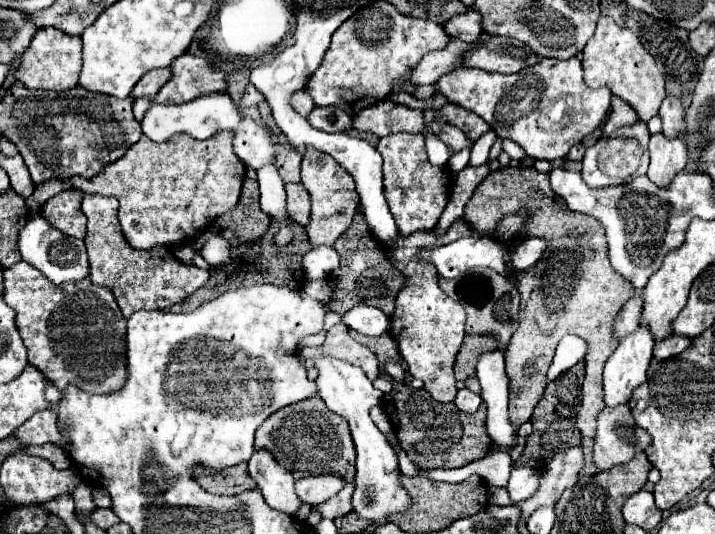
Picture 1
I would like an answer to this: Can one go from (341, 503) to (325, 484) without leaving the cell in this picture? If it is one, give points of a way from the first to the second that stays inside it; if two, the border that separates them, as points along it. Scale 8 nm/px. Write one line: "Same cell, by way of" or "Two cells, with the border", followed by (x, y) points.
Two cells, with the border (313, 507), (320, 505), (321, 503), (324, 503), (325, 501), (331, 499), (331, 497), (337, 495), (337, 493), (341, 489), (343, 489), (344, 484)

